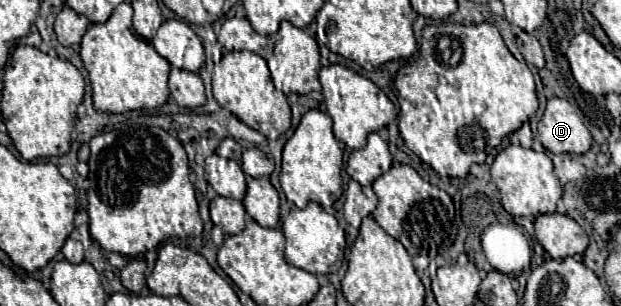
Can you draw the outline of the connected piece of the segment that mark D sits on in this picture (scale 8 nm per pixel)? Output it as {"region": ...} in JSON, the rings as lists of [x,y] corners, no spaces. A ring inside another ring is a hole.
{"region":[[[551,97],[537,125],[543,147],[551,153],[583,155],[591,149],[593,137],[567,99]]]}

